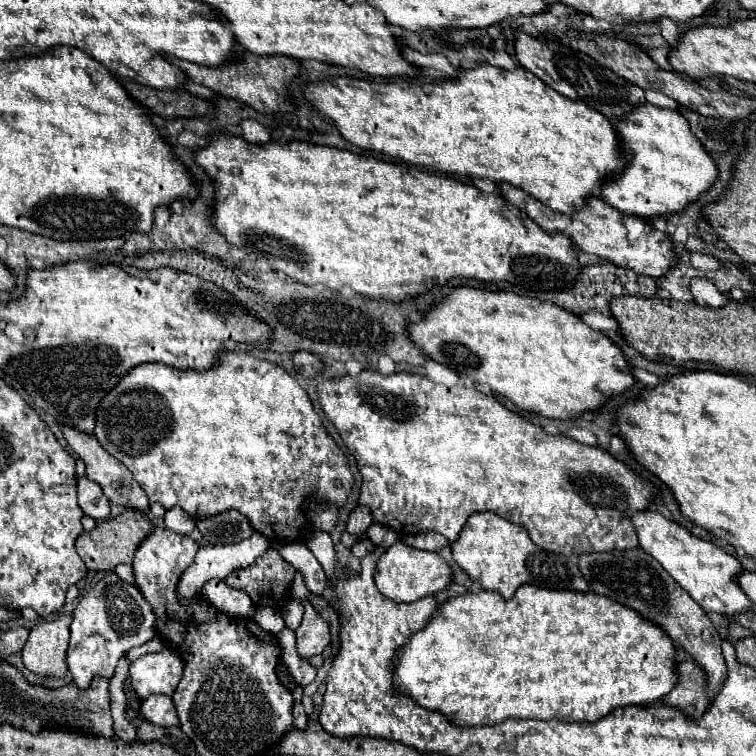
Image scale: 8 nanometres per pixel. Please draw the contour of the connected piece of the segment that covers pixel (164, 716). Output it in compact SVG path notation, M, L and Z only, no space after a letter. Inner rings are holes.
M149 696L141 700L139 710L145 720L157 726L179 726L179 718L175 716L175 706L167 696Z

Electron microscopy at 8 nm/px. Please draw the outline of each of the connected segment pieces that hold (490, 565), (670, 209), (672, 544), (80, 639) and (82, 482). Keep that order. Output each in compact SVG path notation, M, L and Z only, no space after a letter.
M495 512L471 514L459 540L451 544L453 558L467 570L469 578L479 582L485 590L499 592L509 600L521 584L537 584L549 590L577 590L587 592L589 584L579 570L575 556L565 558L561 554L551 554L533 544L527 530L521 524L513 524Z
M645 104L643 108L635 108L631 116L613 120L613 126L619 130L623 150L631 154L623 174L601 184L599 196L613 208L645 220L663 214L679 214L691 202L699 200L699 196L717 180L719 170L715 160L691 132L689 122L681 112Z
M635 512L633 524L637 528L641 548L651 554L705 612L739 614L753 610L753 602L737 584L737 576L739 572L743 572L743 566L737 558L733 558L713 542L693 536L689 530L685 530L677 522L667 520L659 512Z
M105 574L87 596L79 600L71 622L71 640L67 648L67 666L77 688L87 690L95 676L111 678L117 660L129 650L155 636L155 614L143 594L119 580L117 574Z
M79 478L79 506L83 512L95 520L105 520L111 514L111 506L101 486L91 482L89 478Z

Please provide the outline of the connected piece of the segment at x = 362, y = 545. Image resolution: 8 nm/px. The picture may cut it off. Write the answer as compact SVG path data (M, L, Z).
M361 540L361 542L357 542L357 544L351 548L351 552L353 552L357 558L365 558L365 556L373 554L373 550L375 550L375 544L373 544L371 540Z

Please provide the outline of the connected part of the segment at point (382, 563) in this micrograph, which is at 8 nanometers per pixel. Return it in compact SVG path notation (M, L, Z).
M395 542L391 548L385 550L385 554L377 560L375 568L375 584L379 592L395 602L415 602L423 596L437 594L445 590L453 580L453 570L449 562L439 556L437 552L427 550L415 550L403 542Z

